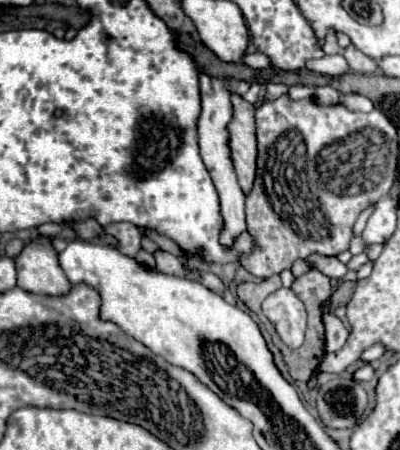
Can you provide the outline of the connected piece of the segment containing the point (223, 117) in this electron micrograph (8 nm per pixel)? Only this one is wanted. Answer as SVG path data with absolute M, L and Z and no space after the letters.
M200 73L200 95L202 95L202 113L198 117L198 137L200 137L200 155L202 161L212 175L212 181L220 193L220 207L222 207L222 233L220 233L220 245L230 249L240 233L246 231L246 219L244 219L244 193L236 181L236 173L230 159L230 147L228 147L228 131L226 125L232 119L232 103L230 103L230 89L224 79L212 79L204 73Z

